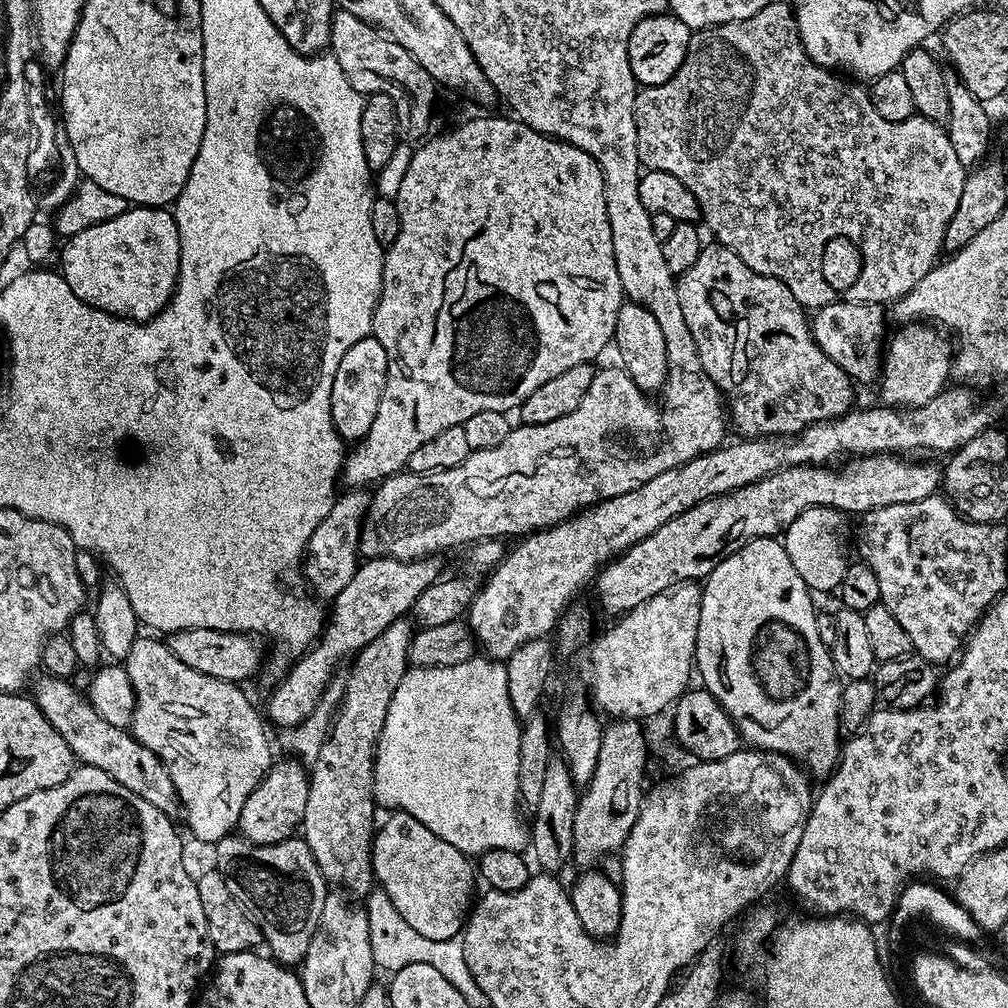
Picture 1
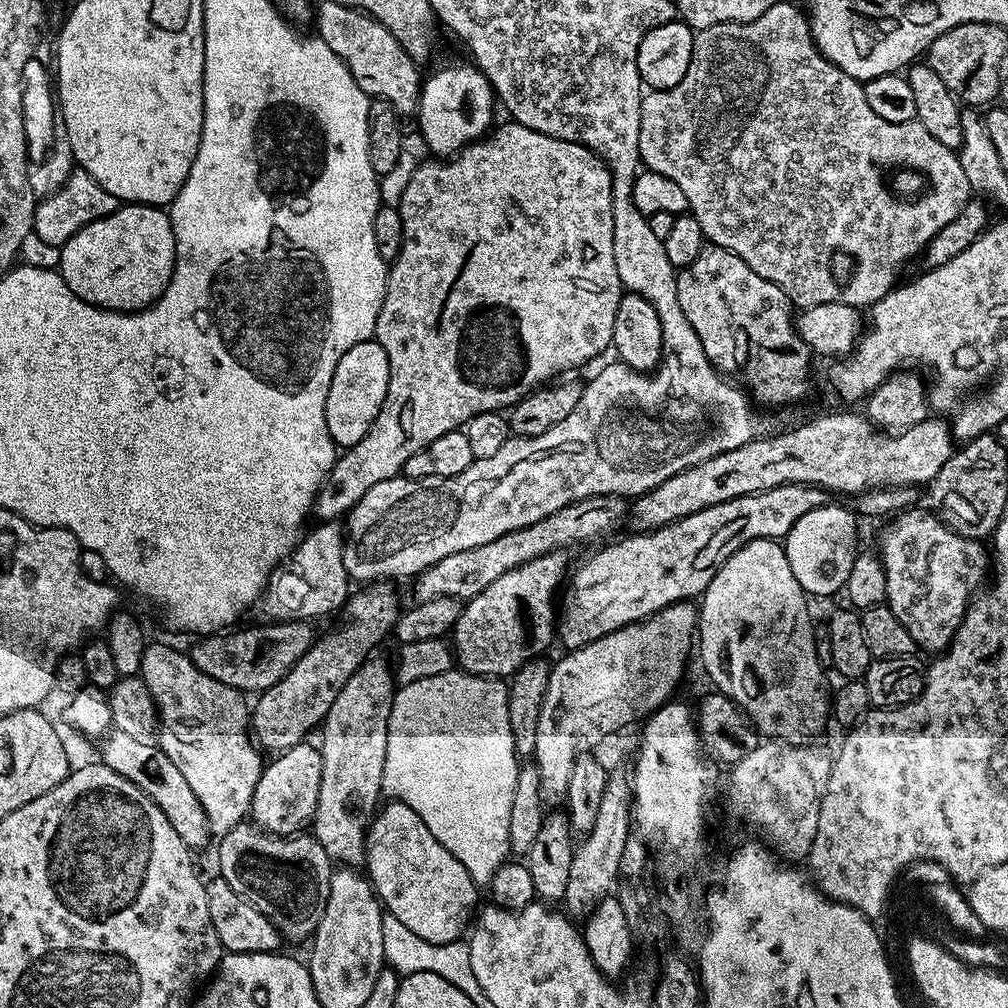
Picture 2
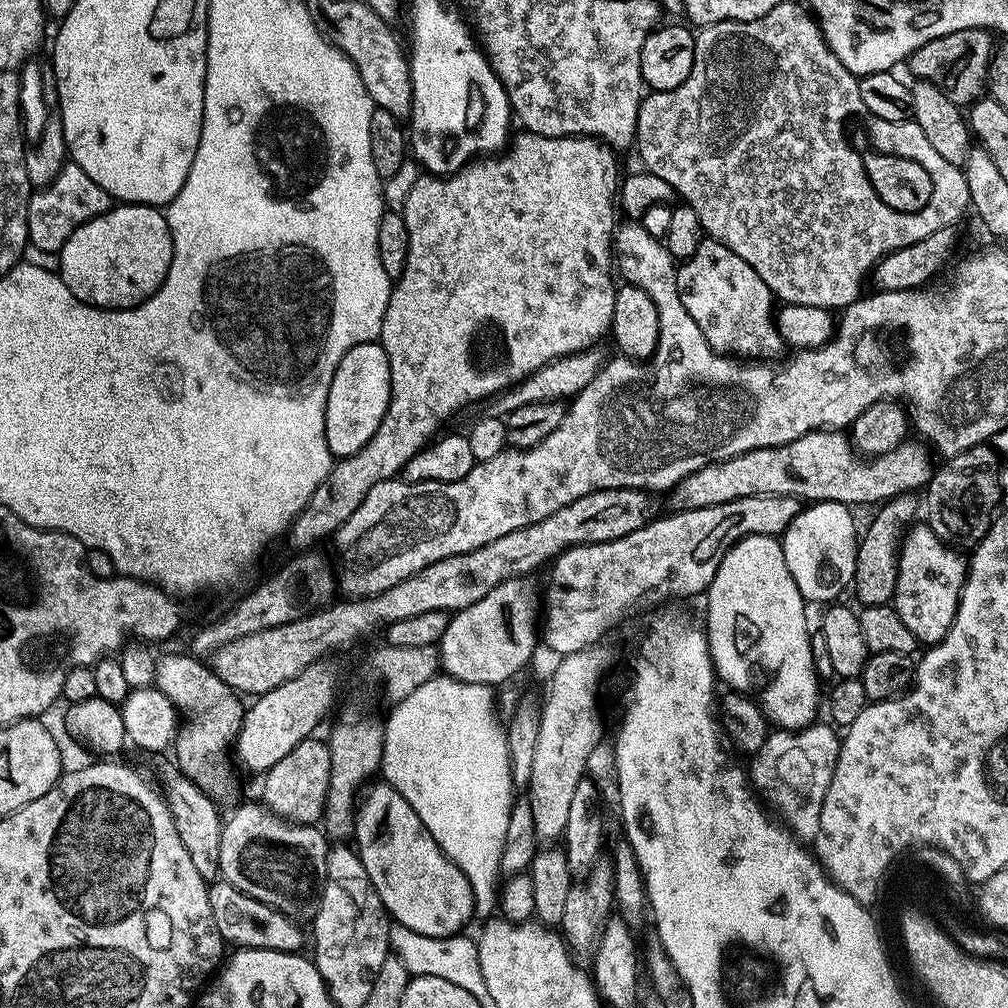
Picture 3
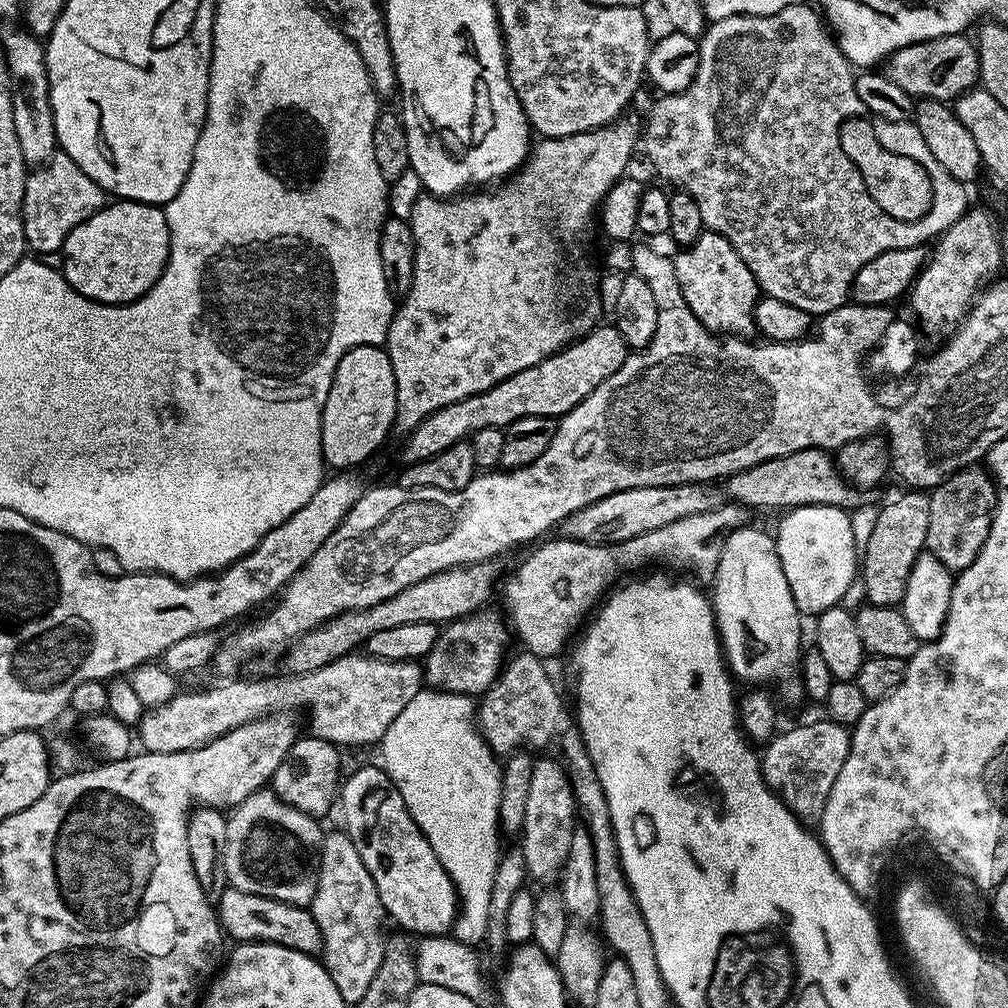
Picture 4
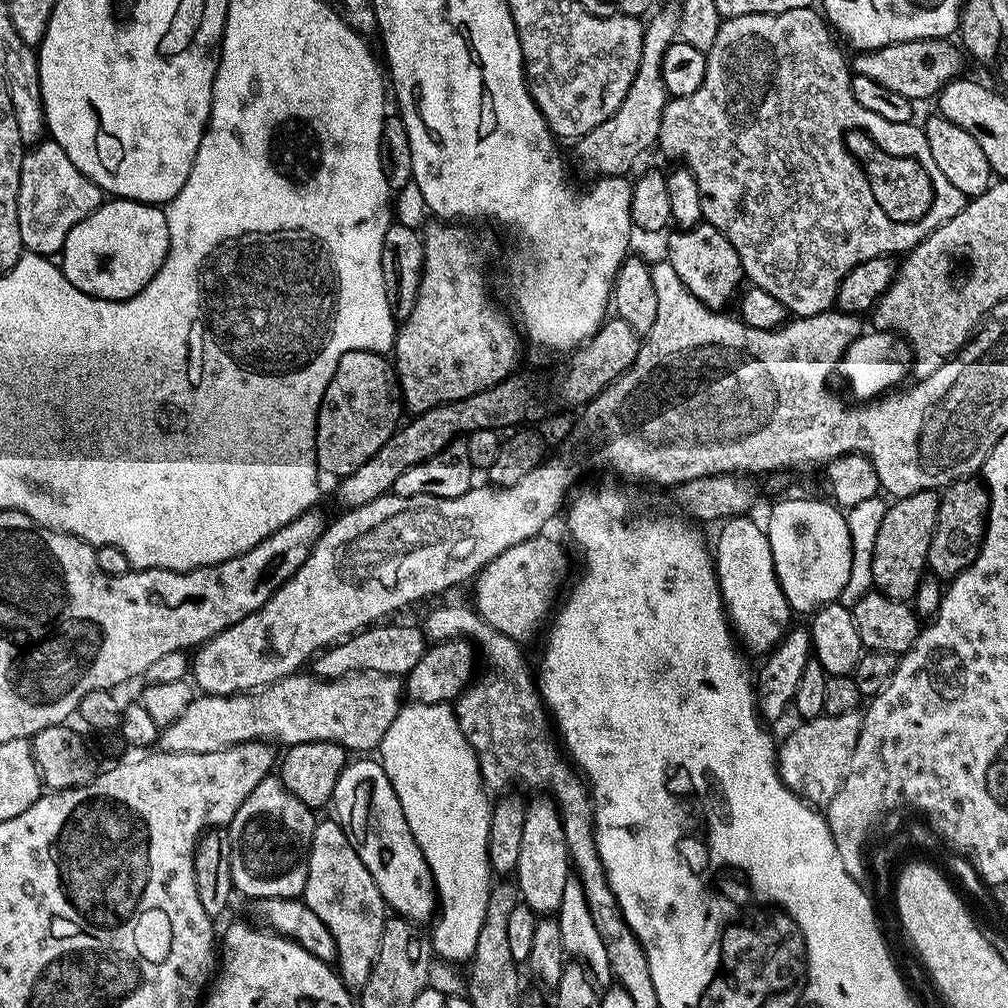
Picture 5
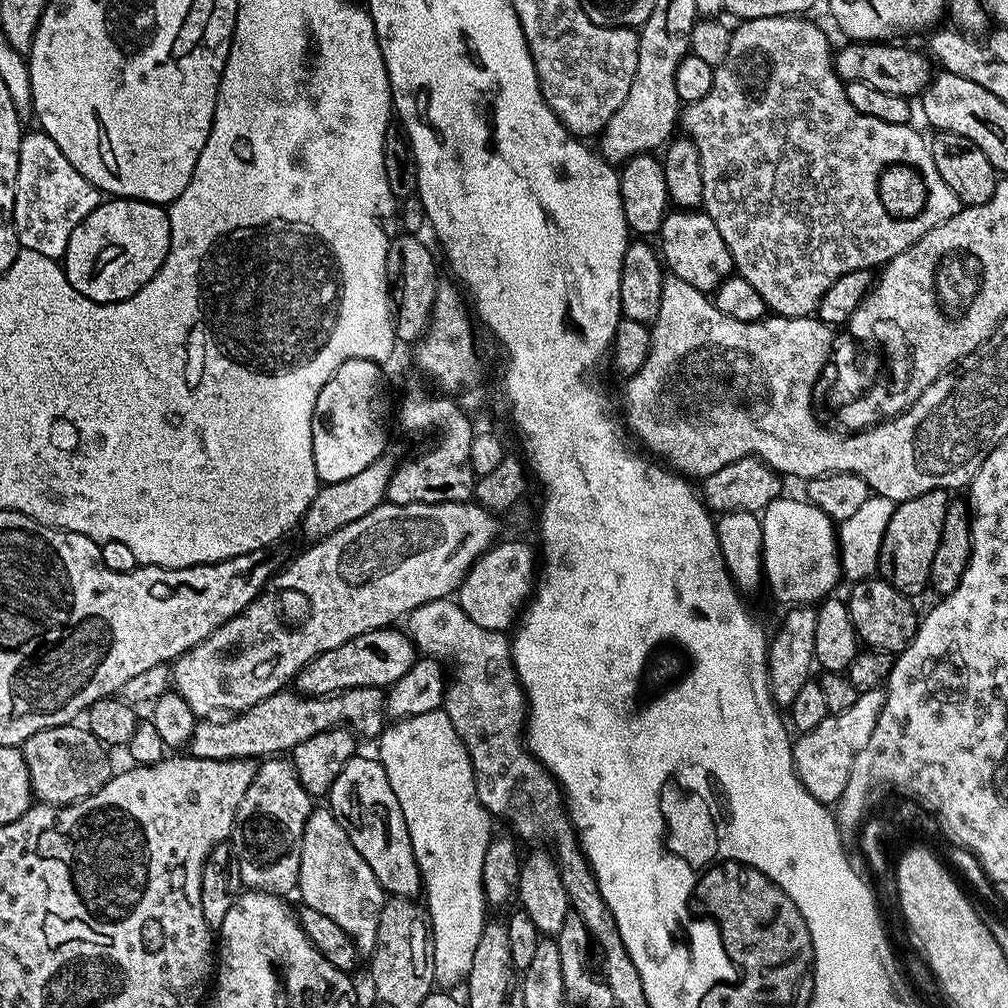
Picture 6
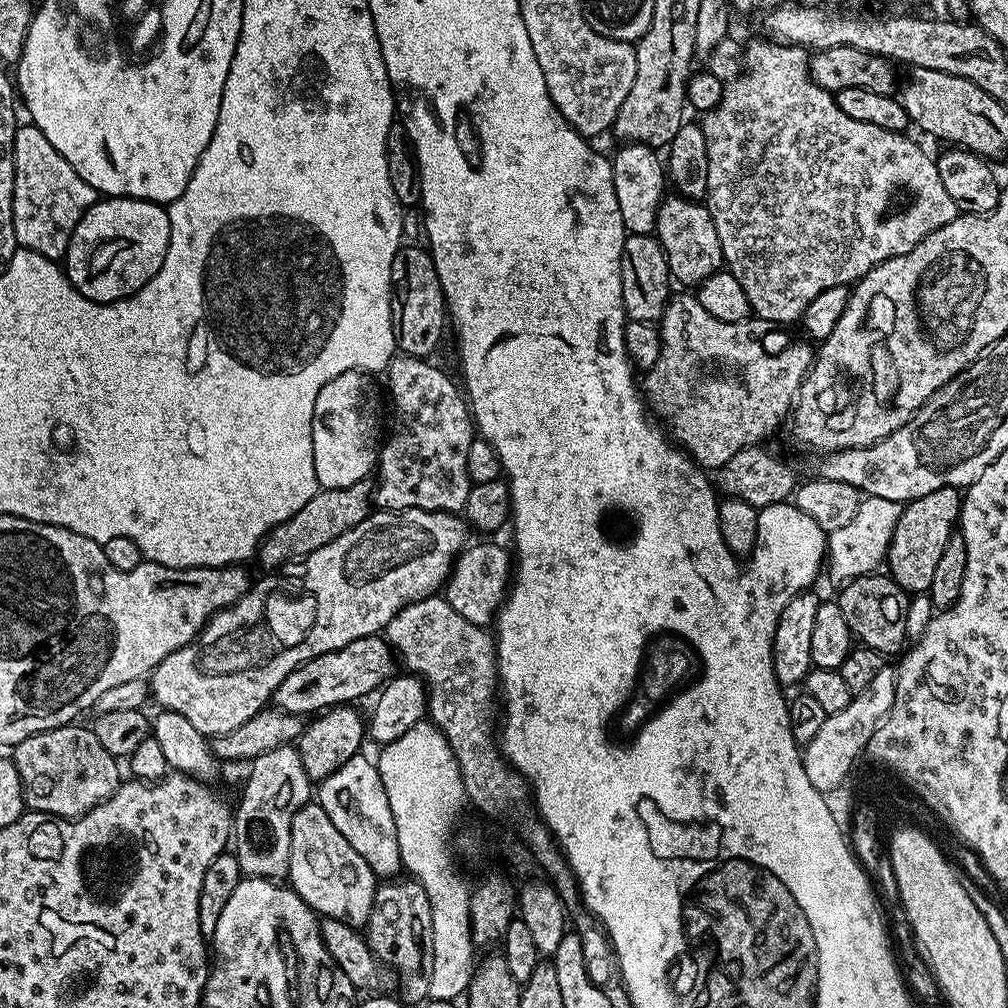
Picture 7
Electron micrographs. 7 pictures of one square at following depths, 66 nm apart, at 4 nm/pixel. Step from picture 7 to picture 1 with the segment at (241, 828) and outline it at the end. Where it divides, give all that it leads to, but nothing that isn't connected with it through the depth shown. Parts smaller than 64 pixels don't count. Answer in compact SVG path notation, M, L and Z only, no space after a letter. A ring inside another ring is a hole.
M229 834L214 845L214 852L217 856L215 867L226 878L230 894L234 894L234 898L238 898L241 906L251 914L266 948L268 944L271 959L285 966L299 965L310 946L310 938L314 938L318 930L322 906L330 891L330 885L322 870L318 870L318 862L314 862L314 854L310 854L307 842L303 838L293 838L277 844L251 844L239 834Z

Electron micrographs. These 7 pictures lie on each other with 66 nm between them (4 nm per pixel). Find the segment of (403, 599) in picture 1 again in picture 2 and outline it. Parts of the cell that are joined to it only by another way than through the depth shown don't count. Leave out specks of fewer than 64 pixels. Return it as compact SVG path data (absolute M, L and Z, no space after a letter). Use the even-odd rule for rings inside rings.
M372 582L361 587L364 588L361 592L353 591L346 605L348 621L326 633L321 640L320 637L313 639L296 665L277 684L259 693L257 700L260 701L250 712L250 731L261 749L269 748L272 754L285 752L311 737L308 735L323 725L330 706L334 706L334 698L338 698L342 686L350 682L350 674L354 674L395 629L402 604L396 601L392 587L388 582Z

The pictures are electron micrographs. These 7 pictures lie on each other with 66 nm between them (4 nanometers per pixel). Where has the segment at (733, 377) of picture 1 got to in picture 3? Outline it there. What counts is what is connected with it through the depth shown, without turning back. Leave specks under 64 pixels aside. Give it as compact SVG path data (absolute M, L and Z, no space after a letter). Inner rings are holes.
M705 238L702 246L694 250L689 260L683 261L676 269L676 285L682 298L682 306L686 306L686 314L698 322L698 330L702 330L702 338L714 351L727 354L733 358L772 358L782 348L780 332L776 329L774 319L774 297L772 291L758 278L758 274L734 250L730 250L722 242Z

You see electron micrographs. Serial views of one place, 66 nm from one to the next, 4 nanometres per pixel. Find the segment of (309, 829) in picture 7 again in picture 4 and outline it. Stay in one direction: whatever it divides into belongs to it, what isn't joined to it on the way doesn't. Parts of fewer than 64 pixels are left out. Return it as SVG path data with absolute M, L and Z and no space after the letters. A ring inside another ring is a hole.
M329 831L320 846L320 873L310 911L318 922L318 930L322 930L324 968L330 978L334 978L338 994L342 994L349 1006L354 1006L362 994L366 994L374 974L378 974L378 966L382 966L386 913L378 898L374 878L370 878L370 870L366 870L362 858L358 858L354 842L347 831L339 831Z

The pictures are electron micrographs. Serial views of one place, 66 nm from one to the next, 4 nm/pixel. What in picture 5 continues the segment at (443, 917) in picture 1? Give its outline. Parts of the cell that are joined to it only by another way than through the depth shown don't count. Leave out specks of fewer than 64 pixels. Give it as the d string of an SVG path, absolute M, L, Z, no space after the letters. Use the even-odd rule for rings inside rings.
M356 758L345 764L338 786L334 786L331 807L336 808L335 819L343 824L350 846L362 858L362 866L370 870L385 905L391 911L393 908L397 917L431 921L438 908L436 884L418 842L414 842L414 834L410 834L410 826L406 826L402 802L398 802L398 794L394 794L379 759Z

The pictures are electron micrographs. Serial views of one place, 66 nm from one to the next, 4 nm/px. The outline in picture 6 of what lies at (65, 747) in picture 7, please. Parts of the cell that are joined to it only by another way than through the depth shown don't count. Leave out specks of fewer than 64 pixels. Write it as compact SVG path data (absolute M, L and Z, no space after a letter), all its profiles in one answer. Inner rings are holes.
M73 722L50 726L50 730L38 730L38 734L30 734L30 738L26 738L22 745L24 761L32 783L32 795L41 804L72 804L97 792L114 775L114 767L108 761L109 749L98 738L94 738L94 734L90 734L87 727L80 725L79 728L78 725L79 723Z

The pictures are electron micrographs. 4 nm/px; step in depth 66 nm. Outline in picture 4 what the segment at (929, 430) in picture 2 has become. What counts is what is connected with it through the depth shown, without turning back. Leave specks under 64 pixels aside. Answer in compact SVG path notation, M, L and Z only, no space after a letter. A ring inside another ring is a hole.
M807 448L794 454L786 454L782 458L770 458L766 462L758 462L752 468L735 472L722 484L727 497L737 504L755 508L780 508L791 510L807 504L825 504L835 508L853 510L860 504L873 503L873 493L861 490L844 479L833 457L822 448Z

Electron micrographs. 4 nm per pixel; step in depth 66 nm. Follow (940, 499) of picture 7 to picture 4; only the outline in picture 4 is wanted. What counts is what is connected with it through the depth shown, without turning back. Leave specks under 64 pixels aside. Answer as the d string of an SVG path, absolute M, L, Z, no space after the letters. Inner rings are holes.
M904 490L897 500L881 507L870 540L862 548L859 575L865 586L865 601L895 608L906 594L906 580L920 553L925 551L930 530L930 495L924 490Z

